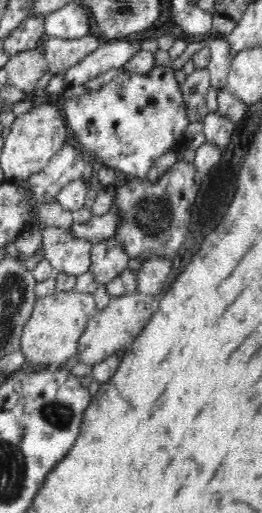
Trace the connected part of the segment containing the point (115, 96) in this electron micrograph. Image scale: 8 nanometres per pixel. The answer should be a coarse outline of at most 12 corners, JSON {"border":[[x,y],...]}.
{"border":[[170,65],[59,99],[78,145],[146,178],[189,117]]}

